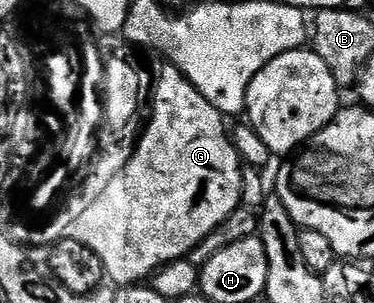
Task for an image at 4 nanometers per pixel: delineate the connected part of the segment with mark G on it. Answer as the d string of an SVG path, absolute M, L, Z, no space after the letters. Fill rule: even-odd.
M165 63L161 68L165 77L158 94L157 117L137 157L127 165L128 173L112 184L108 193L80 221L67 229L67 241L86 245L89 248L86 250L97 258L100 268L105 268L106 275L117 287L144 282L169 261L188 258L193 248L243 205L243 162L235 151L227 125L225 129L226 118L199 95L196 87L175 66Z

